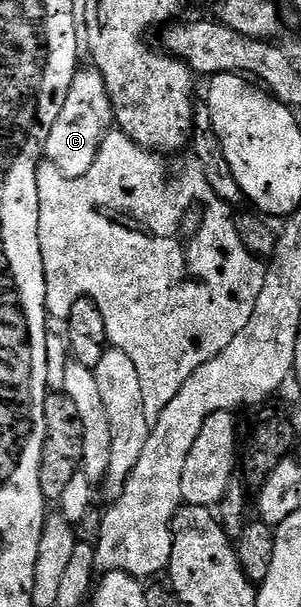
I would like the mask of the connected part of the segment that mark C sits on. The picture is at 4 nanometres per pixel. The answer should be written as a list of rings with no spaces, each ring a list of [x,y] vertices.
[[[95,69],[87,70],[77,70],[70,93],[66,93],[66,105],[62,105],[62,113],[58,113],[58,121],[54,121],[44,146],[47,162],[71,179],[90,173],[90,165],[94,165],[94,157],[98,157],[104,136],[114,127],[112,102],[104,78]]]

